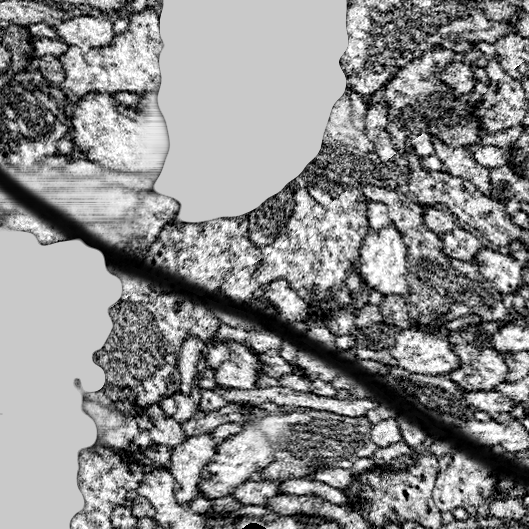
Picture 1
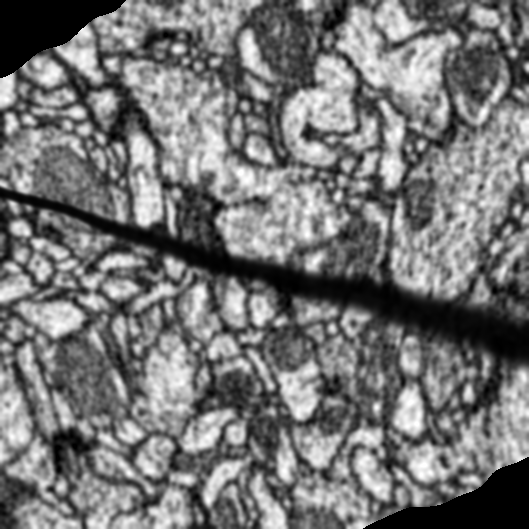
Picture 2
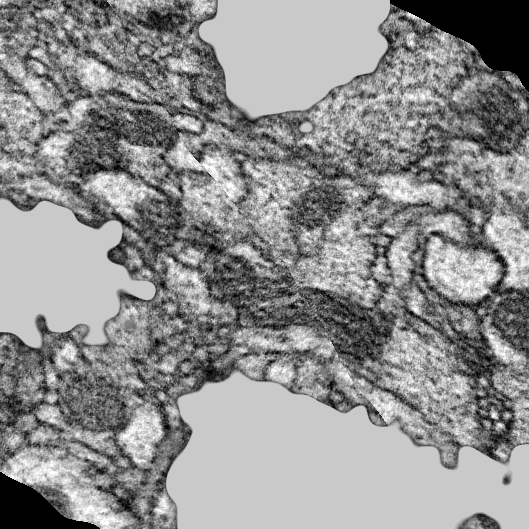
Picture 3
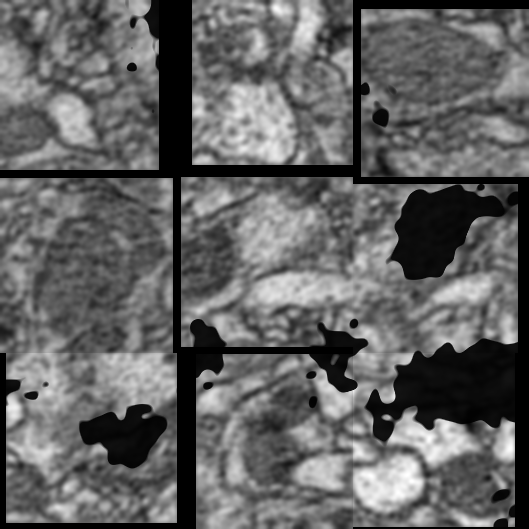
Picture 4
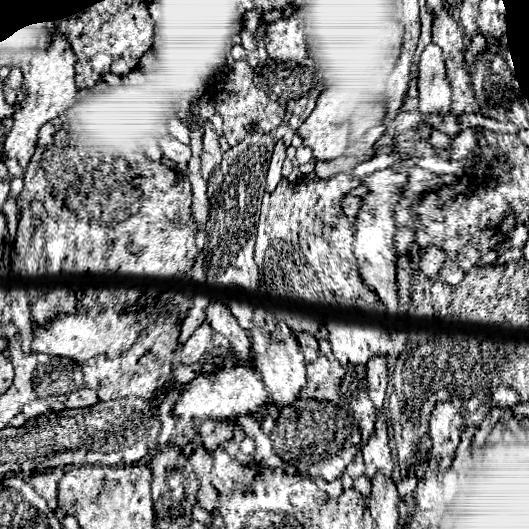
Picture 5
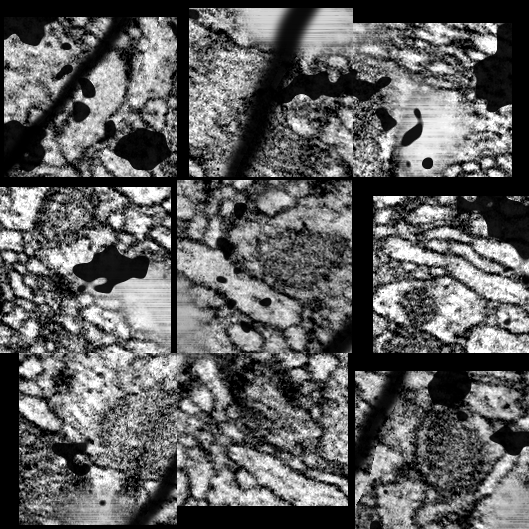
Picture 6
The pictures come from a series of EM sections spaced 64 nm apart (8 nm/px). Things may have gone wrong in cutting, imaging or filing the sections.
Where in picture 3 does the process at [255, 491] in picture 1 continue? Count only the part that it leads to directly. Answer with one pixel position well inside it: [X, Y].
[129, 479]

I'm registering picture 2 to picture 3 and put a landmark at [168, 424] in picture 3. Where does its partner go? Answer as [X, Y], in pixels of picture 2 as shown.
[78, 302]

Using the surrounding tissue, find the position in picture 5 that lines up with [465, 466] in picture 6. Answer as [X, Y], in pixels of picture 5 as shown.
[308, 446]

